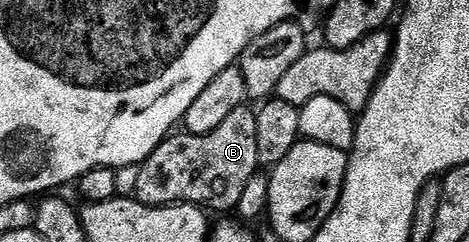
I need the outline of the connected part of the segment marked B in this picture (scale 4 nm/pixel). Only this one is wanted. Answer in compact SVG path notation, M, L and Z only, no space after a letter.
M245 104L234 108L218 128L209 134L176 132L151 156L141 162L136 174L136 201L147 206L187 204L205 211L235 211L246 184L261 169L258 160L258 120L256 110Z

